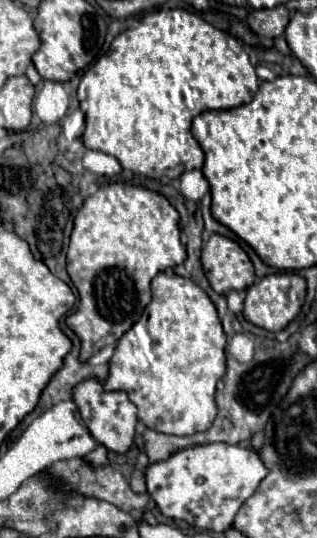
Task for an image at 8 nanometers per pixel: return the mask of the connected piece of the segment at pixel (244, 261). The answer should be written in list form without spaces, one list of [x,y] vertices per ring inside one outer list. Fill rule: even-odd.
[[[211,234],[209,242],[203,246],[201,262],[211,288],[221,296],[233,290],[247,290],[255,282],[255,268],[249,256],[235,240],[225,236]]]

